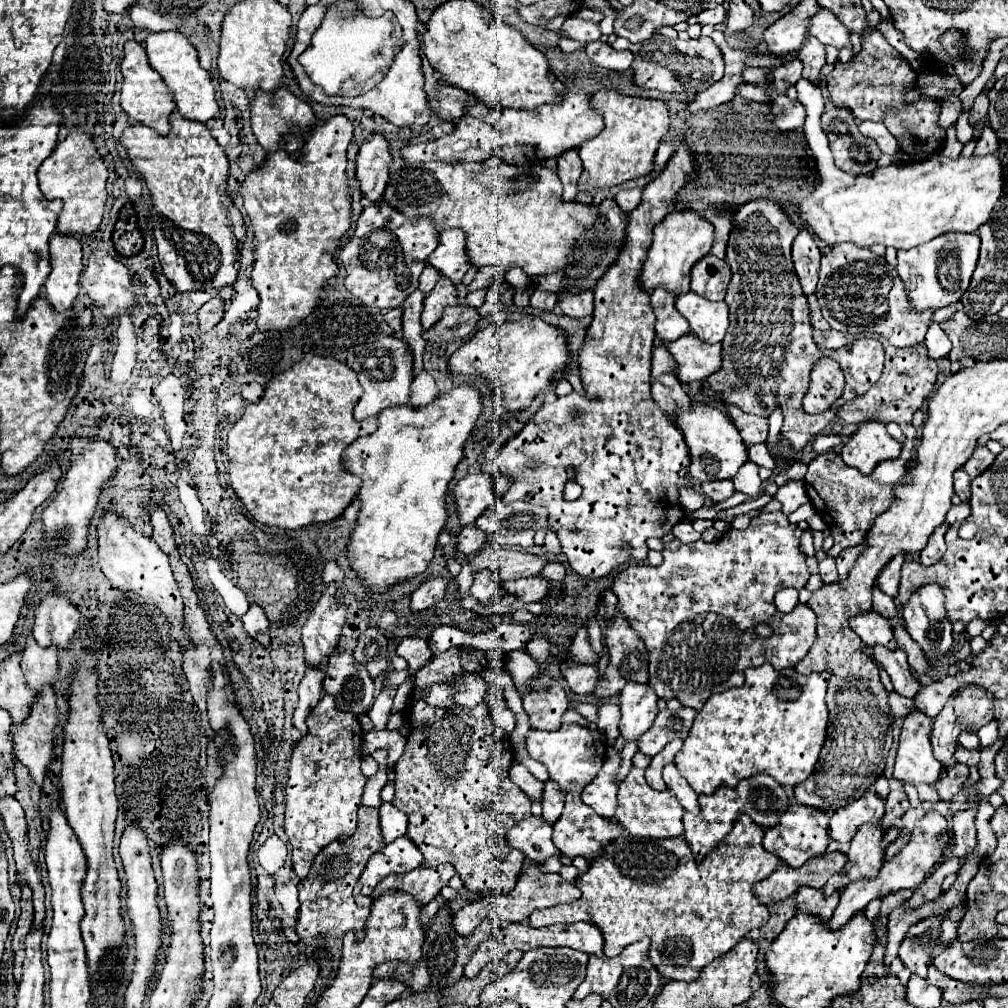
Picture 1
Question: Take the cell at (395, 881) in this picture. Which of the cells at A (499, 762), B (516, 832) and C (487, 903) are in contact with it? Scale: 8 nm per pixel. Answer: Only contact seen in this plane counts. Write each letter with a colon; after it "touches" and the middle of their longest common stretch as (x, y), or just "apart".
A: touches (440, 864)
B: apart
C: apart

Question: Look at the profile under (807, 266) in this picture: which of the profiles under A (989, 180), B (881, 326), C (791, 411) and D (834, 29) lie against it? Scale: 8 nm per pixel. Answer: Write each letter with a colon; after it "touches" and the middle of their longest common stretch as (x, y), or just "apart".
A: touches (812, 232)
B: touches (818, 272)
C: touches (793, 264)
D: apart

